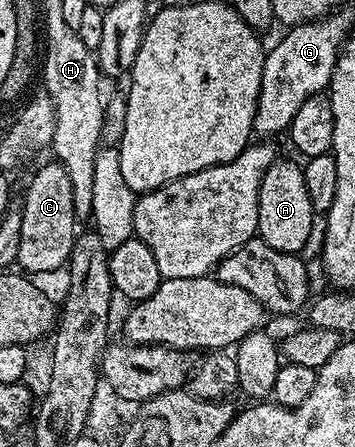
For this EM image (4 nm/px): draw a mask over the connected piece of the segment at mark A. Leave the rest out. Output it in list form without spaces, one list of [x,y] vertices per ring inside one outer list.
[[[280,158],[265,173],[259,190],[259,229],[258,238],[265,245],[281,253],[294,255],[302,252],[302,247],[311,239],[311,226],[317,219],[317,212],[311,207],[309,193],[305,190],[303,168],[297,162]]]

